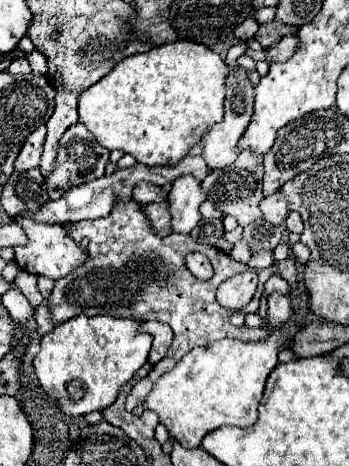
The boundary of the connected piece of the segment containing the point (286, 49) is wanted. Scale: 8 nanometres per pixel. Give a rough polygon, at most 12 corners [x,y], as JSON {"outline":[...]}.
{"outline":[[297,36],[267,48],[269,62],[285,62],[297,50]]}

